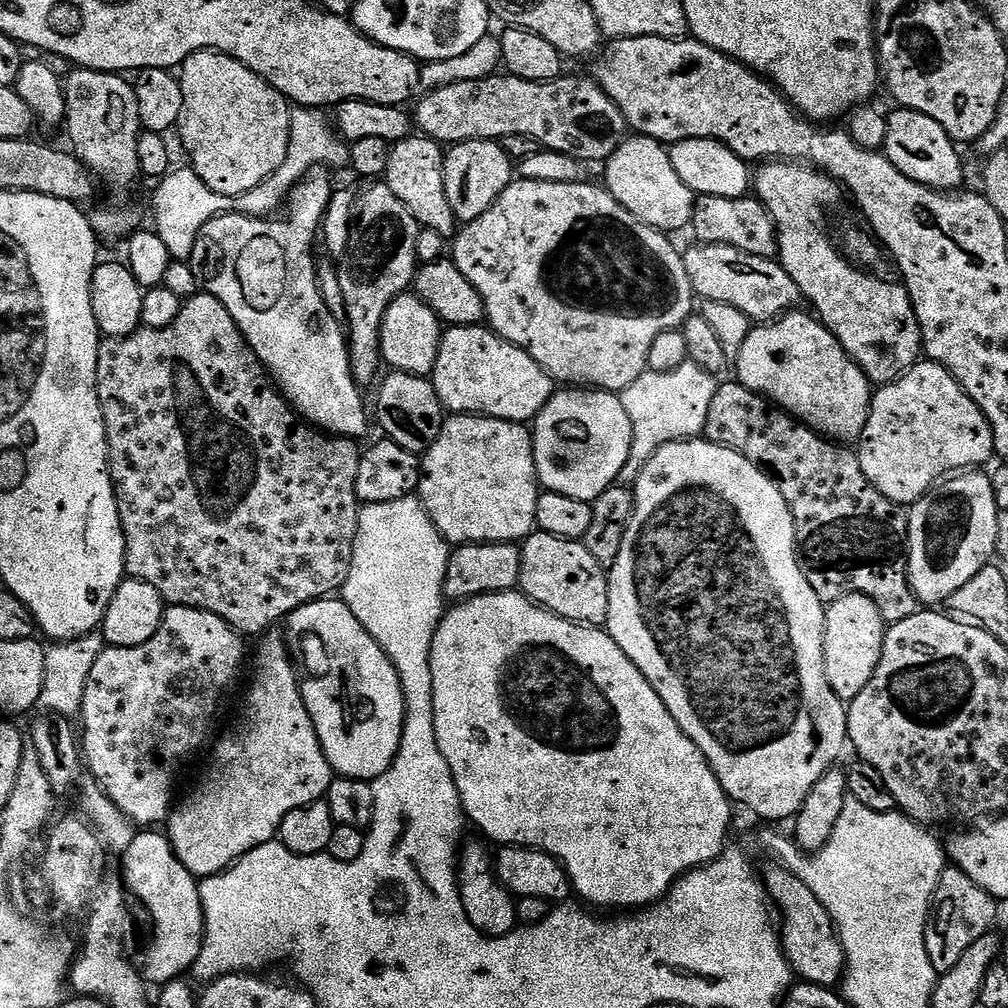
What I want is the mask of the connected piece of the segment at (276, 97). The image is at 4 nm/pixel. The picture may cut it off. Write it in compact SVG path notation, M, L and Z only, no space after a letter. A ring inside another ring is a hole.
M205 50L186 57L178 79L182 86L180 140L188 151L191 171L210 190L223 196L249 192L286 162L292 108L257 72L226 52Z

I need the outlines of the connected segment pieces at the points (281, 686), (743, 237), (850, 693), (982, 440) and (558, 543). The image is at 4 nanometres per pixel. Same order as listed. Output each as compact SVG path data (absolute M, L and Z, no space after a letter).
M268 634L259 641L260 649L256 652L256 669L252 672L252 689L248 692L248 705L244 708L244 720L240 720L236 724L236 732L228 732L216 744L216 749L212 752L212 765L208 768L208 773L204 776L204 781L181 802L180 805L171 809L170 815L166 821L166 835L168 841L172 844L172 851L176 853L176 857L182 862L182 866L186 866L186 870L190 870L193 876L203 878L205 876L215 876L218 872L223 872L225 868L236 863L240 857L247 852L259 846L259 844L267 844L280 831L280 823L282 818L286 818L286 814L290 814L290 810L301 808L307 804L313 804L315 800L327 797L328 788L332 785L334 773L324 748L320 745L318 734L314 730L314 722L310 718L310 714L304 705L304 696L300 692L300 680L298 679L298 668L294 663L293 657L290 655L290 649L286 643L285 637L272 636Z
M748 194L738 198L700 196L692 211L690 228L696 231L695 239L705 244L729 244L755 256L772 258L777 255L774 222L763 202Z
M860 592L837 595L831 603L824 613L826 678L840 699L848 702L865 688L878 666L886 622L880 617L878 606L869 596L863 596Z
M924 358L893 384L875 389L868 421L858 441L858 455L862 474L866 474L866 478L882 495L898 505L911 506L945 474L953 470L972 470L977 466L987 465L993 459L995 446L990 422L984 417L974 398L966 394L963 386L941 364Z
M533 531L523 541L520 548L520 583L519 591L523 592L533 604L547 608L556 616L575 620L585 626L604 626L608 622L608 574L605 565L590 554L590 550L580 540L567 540L549 532Z

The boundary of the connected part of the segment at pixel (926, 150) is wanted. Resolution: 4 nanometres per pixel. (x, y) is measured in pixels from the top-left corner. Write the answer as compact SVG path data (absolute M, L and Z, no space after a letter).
M897 107L895 111L889 111L886 116L886 138L882 151L888 160L894 162L902 174L928 188L959 189L963 185L960 183L964 180L964 164L956 149L959 148L957 141L926 114L915 112L913 108Z

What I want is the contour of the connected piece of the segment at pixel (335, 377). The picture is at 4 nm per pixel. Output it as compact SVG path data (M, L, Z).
M324 166L304 173L286 201L288 220L260 224L264 222L241 212L225 212L213 217L202 226L194 242L190 265L203 291L216 296L218 302L230 310L230 318L240 325L240 333L256 351L256 357L268 369L284 399L301 417L329 434L361 438L368 432L370 408L364 405L361 385L352 377L346 332L330 306L326 306L316 277L318 260L312 257L312 247L318 244L324 212L334 191L334 183L328 175L329 169Z

